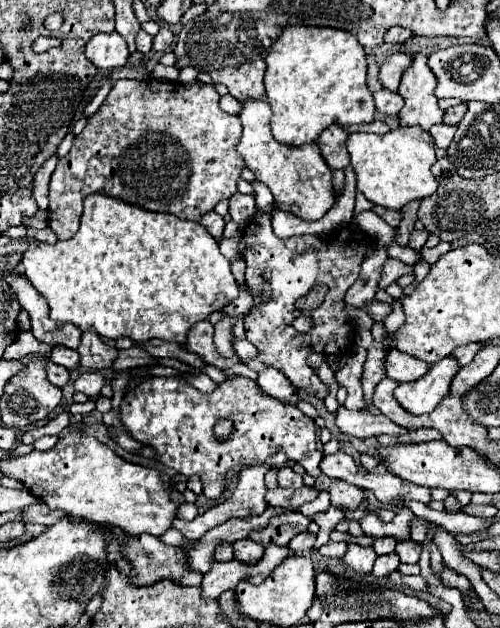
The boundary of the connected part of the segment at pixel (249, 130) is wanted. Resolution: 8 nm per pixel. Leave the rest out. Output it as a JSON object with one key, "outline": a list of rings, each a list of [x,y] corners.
{"outline":[[[260,99],[242,103],[240,121],[244,131],[236,149],[244,157],[246,167],[256,175],[256,179],[272,191],[278,209],[306,221],[318,221],[336,203],[336,195],[332,189],[332,169],[326,167],[316,143],[308,143],[302,147],[286,147],[278,143],[270,133],[270,115],[272,111],[268,101]]]}

